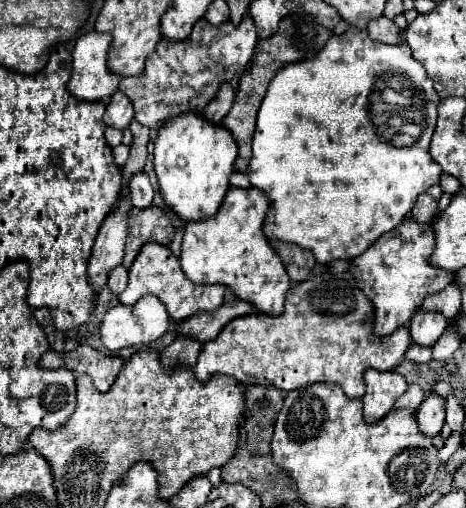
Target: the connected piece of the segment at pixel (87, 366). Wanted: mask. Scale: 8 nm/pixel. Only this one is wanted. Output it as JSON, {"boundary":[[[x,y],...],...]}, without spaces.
{"boundary":[[[80,345],[72,353],[58,353],[58,351],[50,349],[42,355],[40,365],[48,367],[48,369],[58,369],[62,365],[70,371],[86,373],[92,377],[98,391],[108,391],[110,385],[114,383],[116,375],[120,373],[124,361],[120,357],[102,355],[100,351],[92,349],[90,345]]]}

